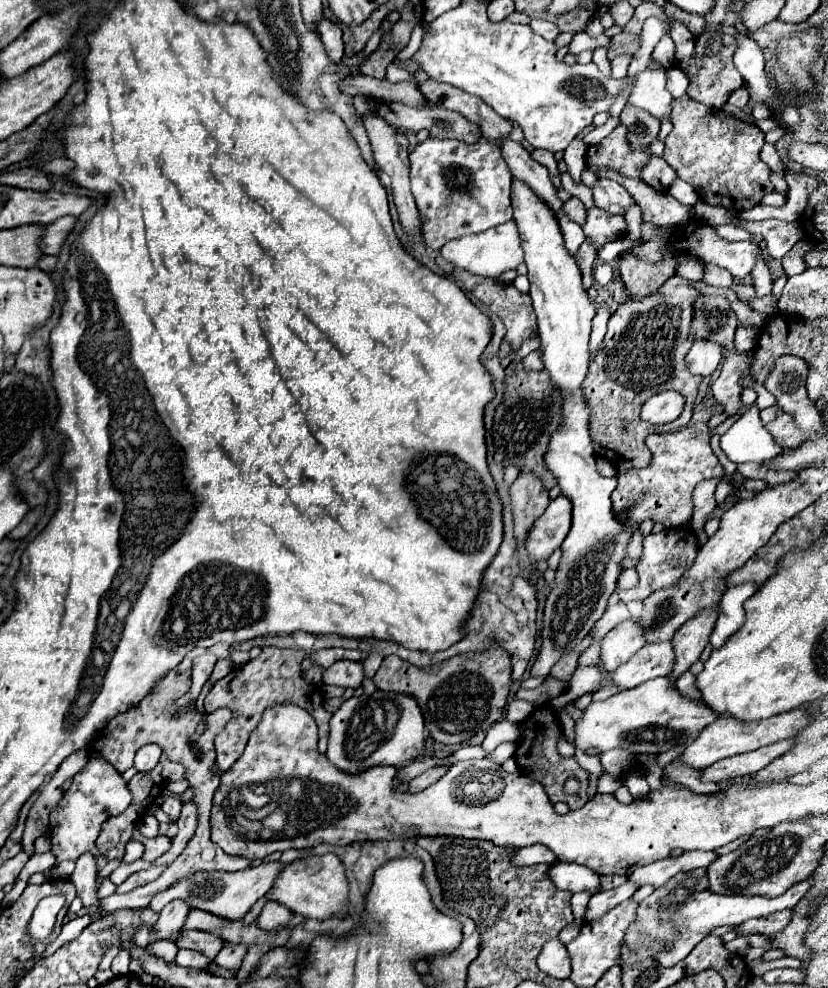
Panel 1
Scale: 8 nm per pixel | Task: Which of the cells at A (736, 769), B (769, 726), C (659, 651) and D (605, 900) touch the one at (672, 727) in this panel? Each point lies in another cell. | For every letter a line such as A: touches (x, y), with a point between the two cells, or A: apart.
A: apart
B: touches (703, 729)
C: touches (645, 681)
D: apart

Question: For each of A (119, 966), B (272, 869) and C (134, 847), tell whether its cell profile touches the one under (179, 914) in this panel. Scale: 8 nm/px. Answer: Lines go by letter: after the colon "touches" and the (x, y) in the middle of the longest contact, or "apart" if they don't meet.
A: apart
B: touches (175, 900)
C: apart

